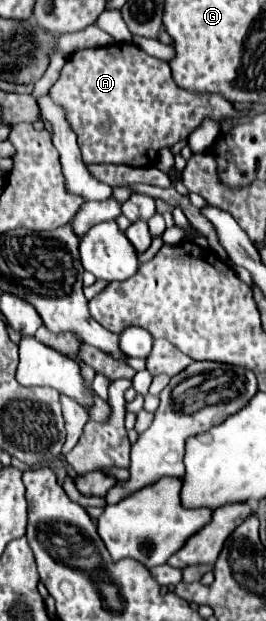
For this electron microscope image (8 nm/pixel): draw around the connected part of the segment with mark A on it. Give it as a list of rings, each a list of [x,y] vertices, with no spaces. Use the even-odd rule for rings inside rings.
[[[113,43],[113,45],[105,45],[105,47],[93,47],[93,49],[81,49],[81,51],[75,51],[69,55],[67,63],[63,65],[61,69],[61,77],[59,81],[51,87],[51,97],[55,103],[63,105],[67,109],[67,119],[69,123],[73,125],[73,131],[77,133],[79,137],[79,147],[81,147],[81,153],[83,153],[83,161],[85,163],[119,163],[119,165],[129,165],[129,167],[149,167],[149,165],[155,165],[157,163],[157,157],[159,157],[159,149],[163,147],[171,147],[175,145],[179,139],[185,139],[193,133],[193,129],[197,129],[201,125],[201,121],[205,117],[211,117],[215,121],[223,121],[223,119],[233,119],[233,117],[239,117],[239,113],[235,113],[233,105],[229,101],[225,101],[225,97],[221,97],[219,93],[193,93],[193,91],[185,91],[181,89],[173,77],[171,77],[171,67],[151,55],[147,55],[143,49],[139,49],[137,45],[133,43]]]

